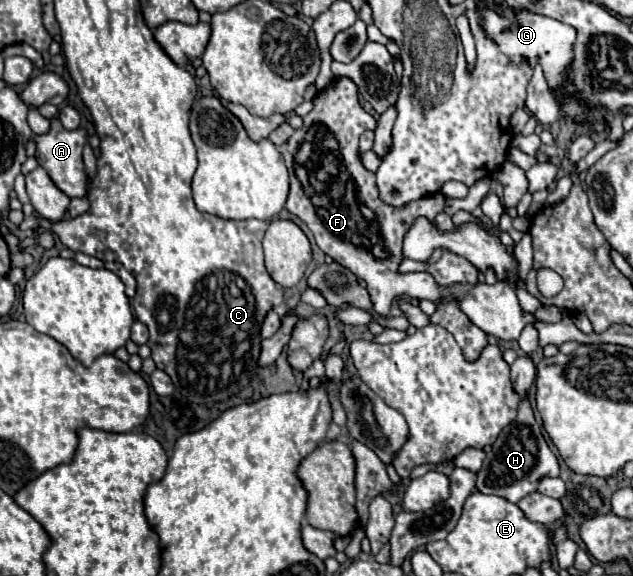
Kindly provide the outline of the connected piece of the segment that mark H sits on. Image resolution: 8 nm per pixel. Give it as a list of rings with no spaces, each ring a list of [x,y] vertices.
[[[524,399],[518,407],[516,419],[498,435],[482,469],[476,473],[476,489],[486,495],[498,495],[510,503],[518,503],[522,497],[536,491],[538,481],[546,475],[548,477],[560,475],[558,459],[550,451],[550,447],[542,435],[542,427],[534,419],[528,399]]]

